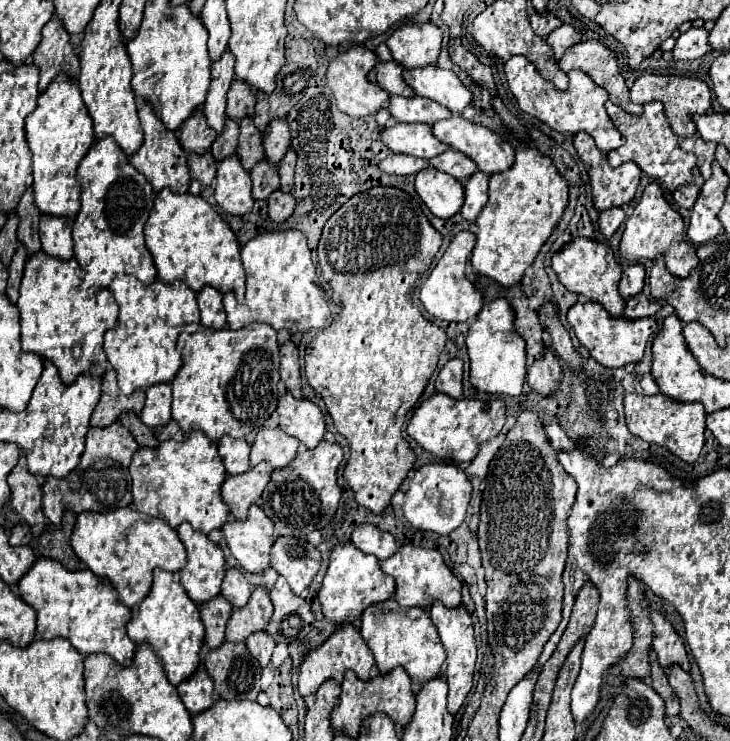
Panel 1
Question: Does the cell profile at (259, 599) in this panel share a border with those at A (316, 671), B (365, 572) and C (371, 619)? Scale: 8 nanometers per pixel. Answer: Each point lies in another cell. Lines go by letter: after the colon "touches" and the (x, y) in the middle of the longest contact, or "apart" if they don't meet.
A: apart
B: apart
C: apart

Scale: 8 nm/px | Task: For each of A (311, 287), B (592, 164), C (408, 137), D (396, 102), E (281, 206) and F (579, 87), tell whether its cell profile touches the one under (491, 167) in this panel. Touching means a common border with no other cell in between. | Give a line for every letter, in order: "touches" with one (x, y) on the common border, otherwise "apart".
A: apart
B: apart
C: touches (440, 139)
D: touches (441, 120)
E: apart
F: apart

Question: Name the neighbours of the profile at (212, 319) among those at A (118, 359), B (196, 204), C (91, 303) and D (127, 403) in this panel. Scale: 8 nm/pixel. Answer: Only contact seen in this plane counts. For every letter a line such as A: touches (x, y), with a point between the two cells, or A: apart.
A: touches (198, 308)
B: touches (213, 287)
C: apart
D: apart

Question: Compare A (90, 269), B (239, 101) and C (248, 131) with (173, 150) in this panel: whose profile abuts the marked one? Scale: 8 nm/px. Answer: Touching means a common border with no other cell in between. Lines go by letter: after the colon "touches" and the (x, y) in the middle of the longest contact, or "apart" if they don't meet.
A: touches (142, 174)
B: apart
C: apart

